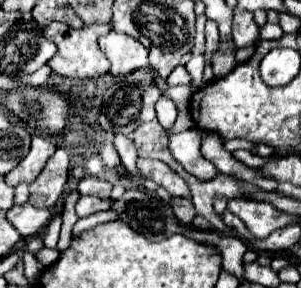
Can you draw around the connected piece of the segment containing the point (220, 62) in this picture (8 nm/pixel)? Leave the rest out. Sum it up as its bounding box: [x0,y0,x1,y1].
[214,53,236,77]

